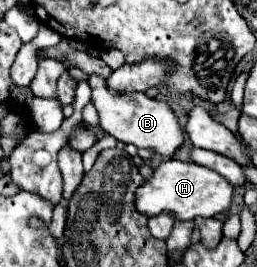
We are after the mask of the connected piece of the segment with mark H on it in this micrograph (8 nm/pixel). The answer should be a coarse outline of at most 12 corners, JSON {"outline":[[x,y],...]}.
{"outline":[[164,160],[136,190],[148,218],[214,218],[234,188],[214,170]]}

